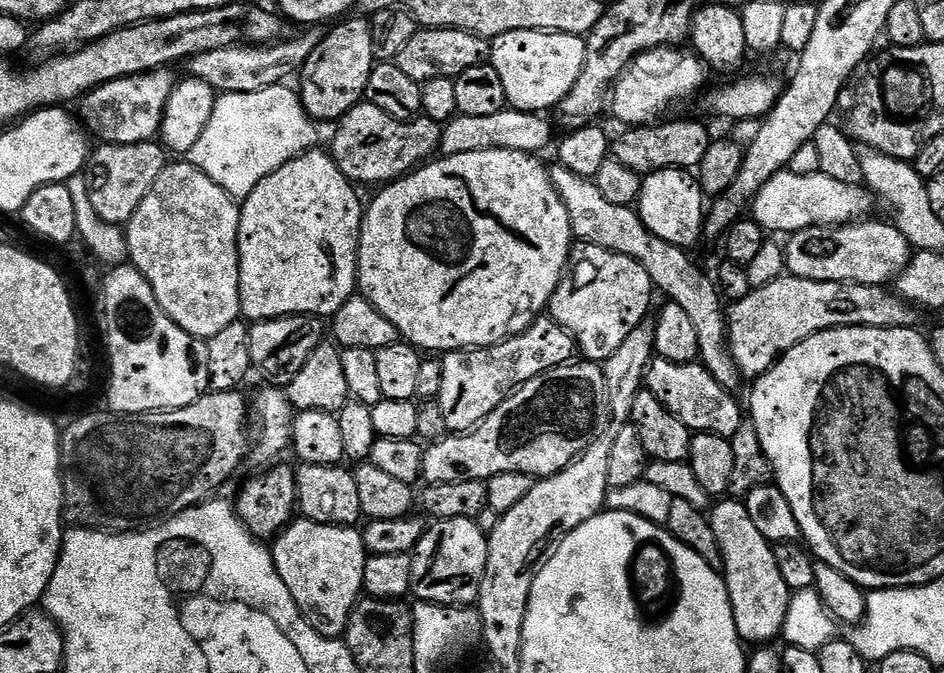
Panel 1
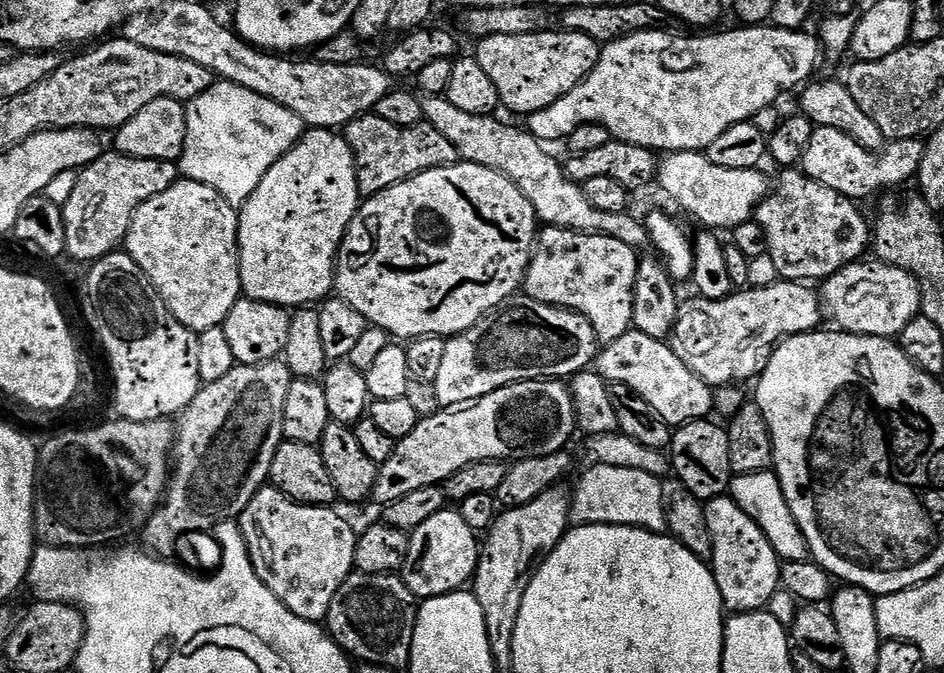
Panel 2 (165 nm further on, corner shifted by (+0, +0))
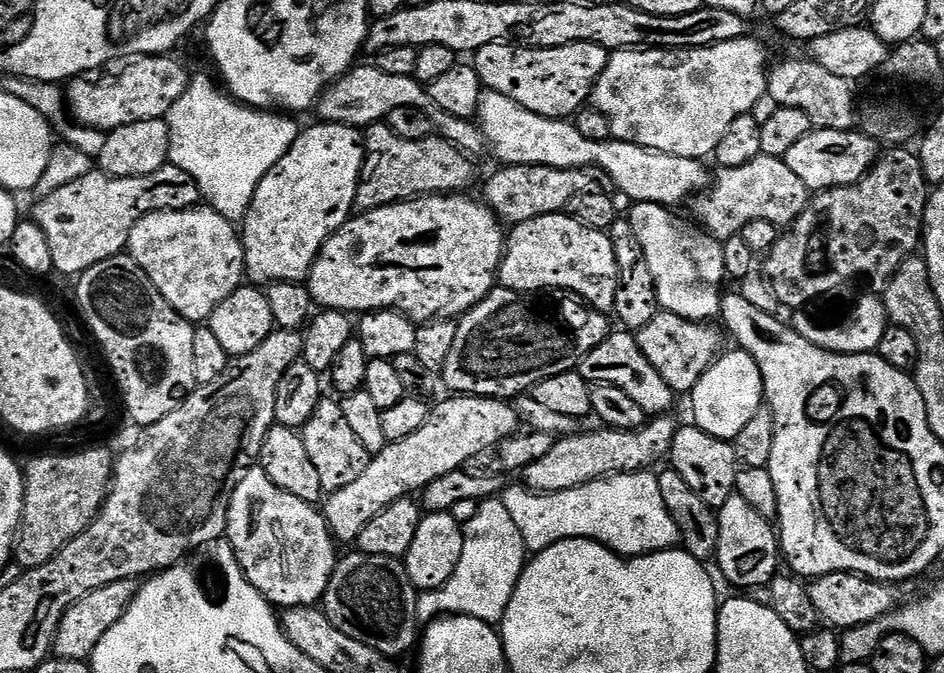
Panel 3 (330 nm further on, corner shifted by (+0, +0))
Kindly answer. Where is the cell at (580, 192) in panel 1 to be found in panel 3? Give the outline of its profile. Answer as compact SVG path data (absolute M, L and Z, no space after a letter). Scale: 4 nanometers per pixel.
M353 66L340 79L329 84L326 91L314 105L319 119L326 124L349 124L351 128L363 130L370 124L387 121L390 110L398 110L398 106L410 106L426 113L432 120L433 129L444 139L458 145L469 157L477 158L486 152L484 131L475 119L463 120L454 118L454 114L446 114L428 96L428 90L415 76L402 74L386 74L386 70L378 70L375 66L360 68Z

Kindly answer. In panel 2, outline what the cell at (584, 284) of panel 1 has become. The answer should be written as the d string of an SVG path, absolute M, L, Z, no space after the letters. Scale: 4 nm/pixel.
M545 227L534 245L522 292L534 302L582 314L594 326L597 340L605 345L618 342L632 328L634 282L639 265L637 249L618 242L618 238Z

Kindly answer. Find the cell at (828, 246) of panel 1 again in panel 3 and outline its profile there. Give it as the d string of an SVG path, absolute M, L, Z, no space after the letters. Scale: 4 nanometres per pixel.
M758 155L746 162L746 166L720 168L717 173L708 187L691 201L691 215L699 227L718 241L739 236L742 226L755 220L791 226L809 207L810 189L782 158Z

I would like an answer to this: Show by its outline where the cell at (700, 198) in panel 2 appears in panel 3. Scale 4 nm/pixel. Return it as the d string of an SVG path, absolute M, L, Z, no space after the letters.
M485 91L480 99L478 123L484 131L485 141L496 151L501 165L537 164L555 168L601 168L610 174L617 189L625 192L632 202L654 202L665 206L677 206L684 199L695 197L710 183L710 172L701 161L678 158L674 154L662 154L637 144L627 144L618 139L590 142L590 138L578 134L575 123L564 118L547 120L534 114L518 102L497 92Z

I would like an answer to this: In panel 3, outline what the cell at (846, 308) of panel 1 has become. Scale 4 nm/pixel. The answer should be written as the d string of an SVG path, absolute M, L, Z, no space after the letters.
M663 310L654 318L650 318L650 322L646 322L646 326L635 333L635 337L642 354L650 358L650 366L654 366L654 370L658 370L662 378L666 378L666 386L670 386L676 394L691 393L705 370L722 352L720 336L712 326Z

